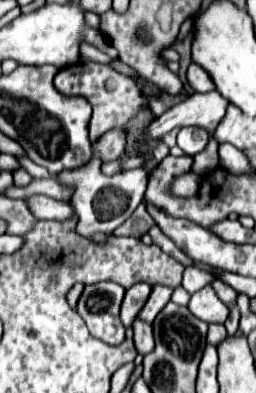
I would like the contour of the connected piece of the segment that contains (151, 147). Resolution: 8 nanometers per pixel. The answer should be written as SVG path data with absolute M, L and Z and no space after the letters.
M75 63L69 67L59 69L59 73L53 79L55 89L59 89L65 95L81 95L85 97L91 107L93 107L93 119L91 119L91 127L89 127L89 139L97 139L101 135L105 135L111 129L125 129L125 151L135 151L137 157L145 159L143 169L147 173L151 173L151 169L155 169L163 157L167 157L169 147L159 139L159 141L149 141L147 139L147 127L149 123L155 119L147 99L137 91L135 83L127 77L121 77L119 73L113 73L109 67L99 65L99 63Z

